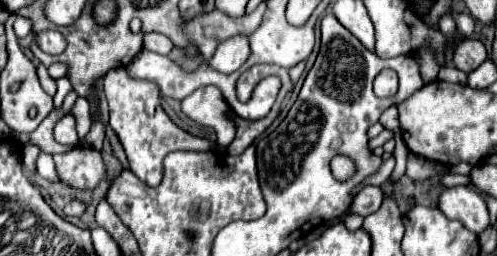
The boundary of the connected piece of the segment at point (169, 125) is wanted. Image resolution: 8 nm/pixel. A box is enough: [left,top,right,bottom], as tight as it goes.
[104,67,216,187]

